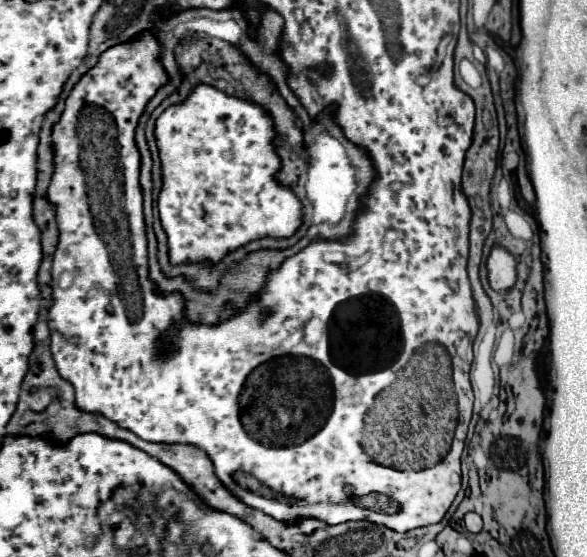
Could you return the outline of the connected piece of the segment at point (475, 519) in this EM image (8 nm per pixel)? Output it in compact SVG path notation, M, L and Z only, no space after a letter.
M467 512L463 522L469 532L481 532L481 528L483 528L483 518L477 512Z

